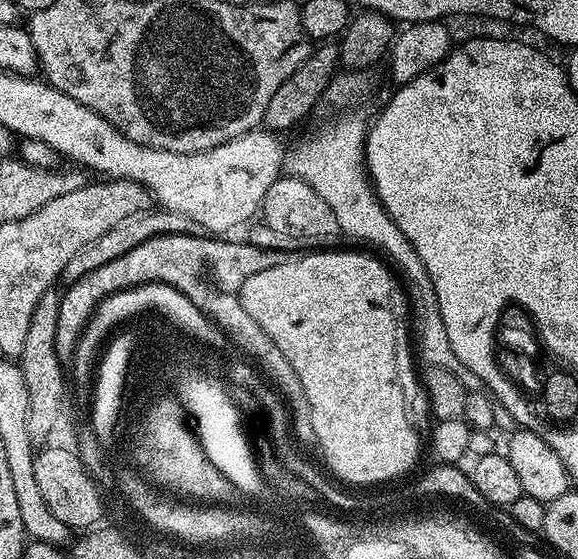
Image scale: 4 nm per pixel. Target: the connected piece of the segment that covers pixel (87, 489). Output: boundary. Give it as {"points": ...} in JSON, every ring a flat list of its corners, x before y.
{"points":[[64,444,43,447,34,457,34,480,38,480,38,488,42,488,42,496,46,496,50,512,54,512,54,516,73,531,84,532,99,523,96,521,104,514,106,498,96,479,88,473,79,453,76,455,74,451,67,450]]}

